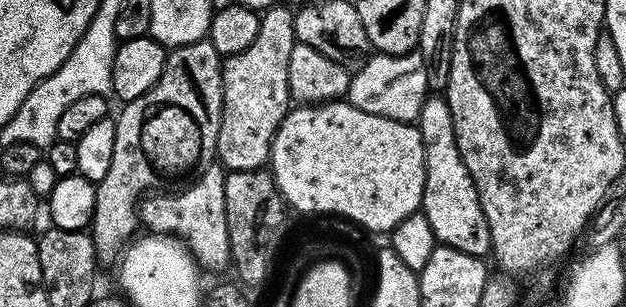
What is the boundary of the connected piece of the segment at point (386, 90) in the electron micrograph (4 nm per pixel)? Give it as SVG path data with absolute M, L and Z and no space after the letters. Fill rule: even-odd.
M414 51L403 55L374 52L372 56L373 58L358 73L354 72L349 78L349 104L359 107L359 111L367 111L367 115L406 123L416 122L430 92L427 67L423 67L423 55L419 51Z

